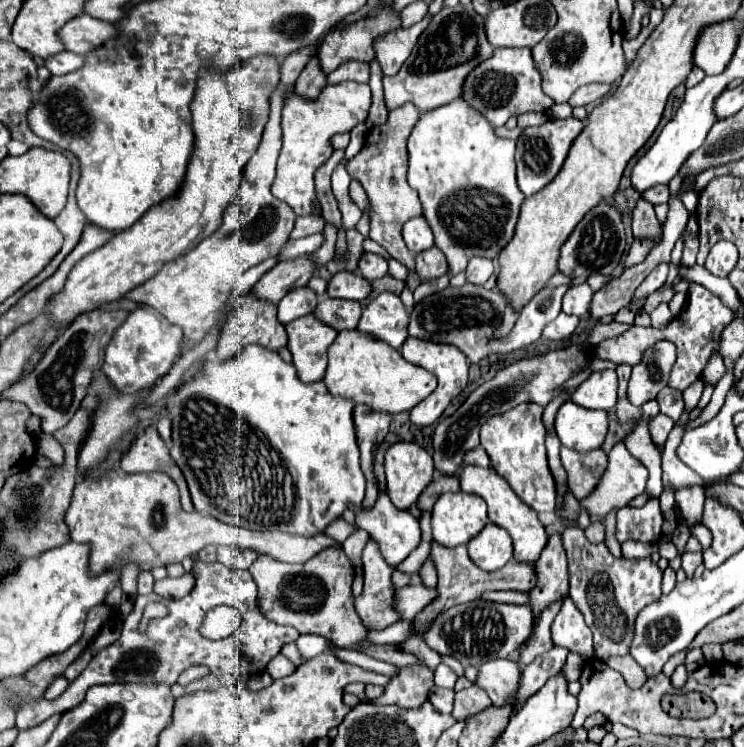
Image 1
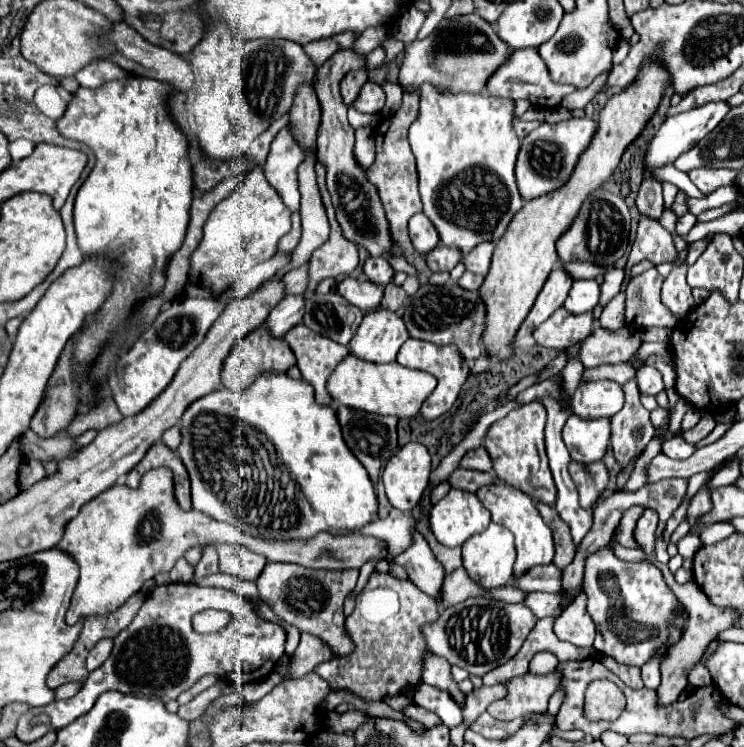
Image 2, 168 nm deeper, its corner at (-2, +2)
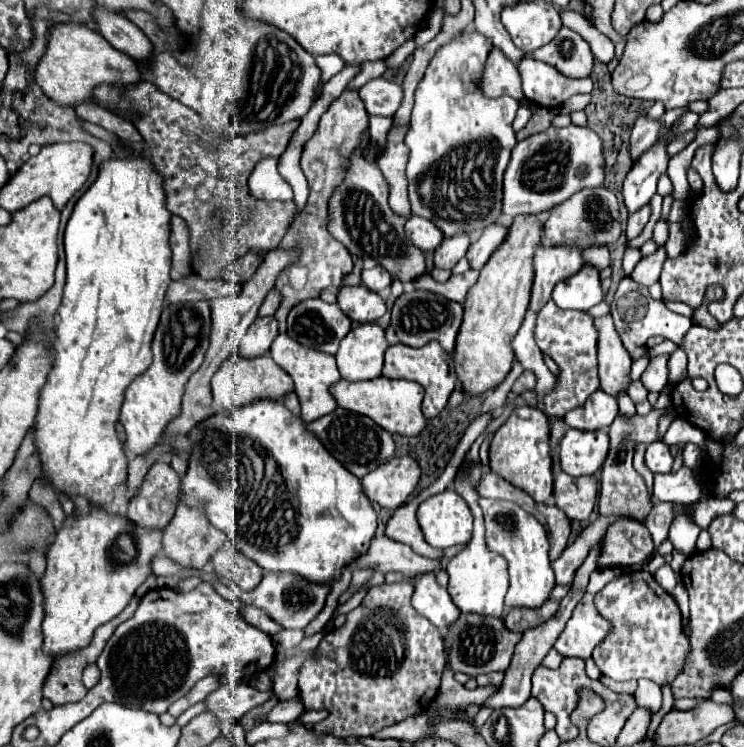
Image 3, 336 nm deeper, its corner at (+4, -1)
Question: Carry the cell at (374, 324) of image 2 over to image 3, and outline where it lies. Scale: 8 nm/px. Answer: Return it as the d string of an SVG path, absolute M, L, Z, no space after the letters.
M362 324L350 330L336 354L340 378L348 382L378 378L388 346L386 334L378 324Z

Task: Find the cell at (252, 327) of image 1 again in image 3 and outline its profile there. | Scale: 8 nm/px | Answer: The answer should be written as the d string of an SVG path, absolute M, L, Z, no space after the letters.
M232 354L220 366L220 370L212 376L214 402L226 414L234 414L234 412L238 412L238 408L244 408L246 404L252 404L254 400L278 400L278 402L282 402L284 396L292 390L294 390L292 378L286 376L286 372L268 354L264 354L260 358L252 358L252 360L246 360L246 358Z

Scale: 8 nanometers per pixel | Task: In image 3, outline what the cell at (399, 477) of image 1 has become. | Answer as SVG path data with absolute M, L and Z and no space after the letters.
M392 458L380 464L374 472L366 474L362 482L362 492L370 502L382 508L398 508L414 492L420 480L420 466L414 458Z

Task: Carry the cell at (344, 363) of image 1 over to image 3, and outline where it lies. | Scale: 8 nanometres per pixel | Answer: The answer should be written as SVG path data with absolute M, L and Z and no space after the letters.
M380 376L380 378L368 380L368 382L340 380L338 384L332 386L330 392L336 398L338 406L372 418L378 426L382 426L390 434L418 436L426 428L426 418L424 418L422 406L420 406L422 396L424 396L424 388L420 384L406 382L406 380L388 380L388 378Z

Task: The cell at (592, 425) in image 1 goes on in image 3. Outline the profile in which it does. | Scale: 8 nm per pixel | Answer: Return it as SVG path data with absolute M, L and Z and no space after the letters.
M568 430L560 442L560 464L562 470L574 478L594 474L606 460L610 440L606 430L582 432Z

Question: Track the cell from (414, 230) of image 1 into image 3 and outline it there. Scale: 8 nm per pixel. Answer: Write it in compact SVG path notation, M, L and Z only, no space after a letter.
M410 216L410 220L406 222L406 236L410 236L410 240L424 252L436 250L438 244L444 240L442 230L438 230L436 224L420 216Z

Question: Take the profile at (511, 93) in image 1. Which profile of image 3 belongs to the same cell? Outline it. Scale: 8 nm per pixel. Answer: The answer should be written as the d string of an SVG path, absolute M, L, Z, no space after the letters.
M526 56L518 66L522 76L522 90L526 100L544 106L544 108L558 108L574 94L592 92L594 84L592 78L568 78L562 76L556 68Z

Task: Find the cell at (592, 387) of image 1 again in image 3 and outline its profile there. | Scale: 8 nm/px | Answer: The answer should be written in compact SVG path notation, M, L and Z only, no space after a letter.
M600 390L594 392L594 396L590 396L582 408L574 408L574 412L572 410L566 412L564 420L570 428L594 432L608 428L616 416L618 416L618 402Z

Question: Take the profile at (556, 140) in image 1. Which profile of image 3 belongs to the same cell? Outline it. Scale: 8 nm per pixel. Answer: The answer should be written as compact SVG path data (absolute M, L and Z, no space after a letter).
M574 126L554 128L534 134L518 142L512 150L508 168L504 172L504 196L502 212L508 216L520 214L540 214L556 204L564 202L568 196L582 188L604 184L604 154L602 140L590 128Z

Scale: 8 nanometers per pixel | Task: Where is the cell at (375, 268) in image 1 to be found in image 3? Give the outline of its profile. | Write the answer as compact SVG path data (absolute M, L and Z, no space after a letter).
M374 266L374 268L364 268L362 270L362 284L366 288L370 288L372 292L380 292L386 286L392 284L392 276L382 268L382 266Z

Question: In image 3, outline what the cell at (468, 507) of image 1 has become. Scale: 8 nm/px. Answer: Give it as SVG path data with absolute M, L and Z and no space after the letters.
M444 490L420 502L416 510L424 540L434 548L466 544L472 536L472 512L454 490Z

